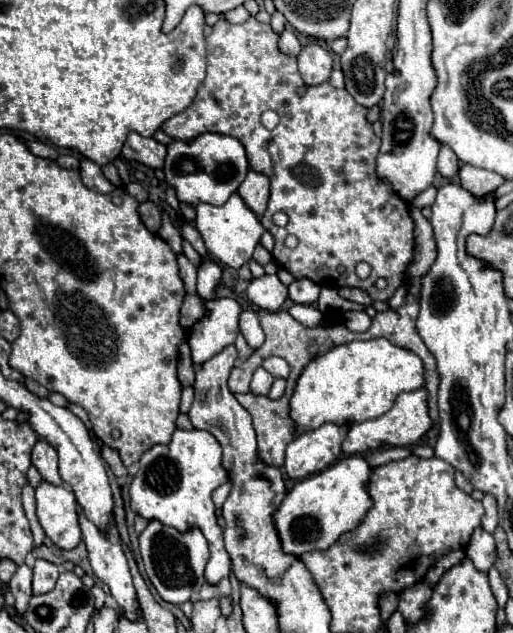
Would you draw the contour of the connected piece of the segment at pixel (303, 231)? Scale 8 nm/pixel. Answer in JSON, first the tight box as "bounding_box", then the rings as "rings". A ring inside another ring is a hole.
{"bounding_box":[161,16,415,300],"rings":[[[253,16],[243,24],[229,24],[221,18],[207,36],[207,74],[197,88],[195,100],[183,112],[169,118],[161,130],[175,140],[191,140],[203,132],[229,134],[241,140],[251,168],[267,174],[271,180],[271,198],[261,224],[275,238],[275,248],[271,252],[273,260],[291,272],[293,278],[309,278],[321,286],[329,284],[331,288],[355,286],[369,292],[373,300],[389,300],[397,286],[405,282],[407,268],[413,262],[415,224],[409,216],[407,202],[395,198],[375,174],[375,158],[381,140],[367,122],[367,108],[359,106],[347,90],[337,90],[329,82],[317,88],[303,88],[297,58],[279,52],[277,40],[279,36],[271,26],[257,22]],[[265,110],[275,110],[279,114],[281,120],[277,128],[267,130],[261,124],[261,114]],[[279,210],[289,216],[289,222],[283,228],[273,226],[271,222],[271,216]],[[359,262],[371,266],[371,276],[365,280],[355,274]],[[377,278],[387,280],[385,290],[373,286]]]}

